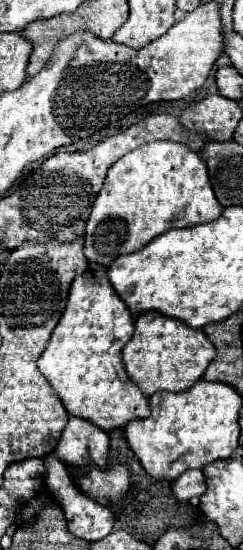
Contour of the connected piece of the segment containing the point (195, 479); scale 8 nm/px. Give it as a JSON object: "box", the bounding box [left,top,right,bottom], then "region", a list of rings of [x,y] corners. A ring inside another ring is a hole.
{"box":[172,469,206,501],"region":[[[188,469],[184,471],[174,483],[172,483],[172,491],[180,501],[188,501],[196,495],[202,495],[206,491],[206,479],[202,469]]]}

